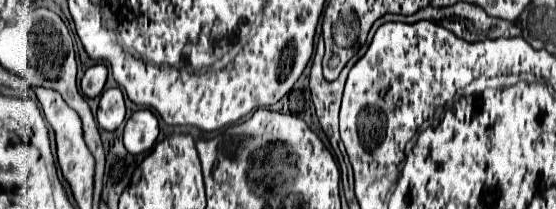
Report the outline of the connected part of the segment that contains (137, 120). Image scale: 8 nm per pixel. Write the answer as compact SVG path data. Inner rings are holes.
M140 109L132 113L124 127L124 145L128 153L138 155L148 151L158 137L158 119L152 111Z

